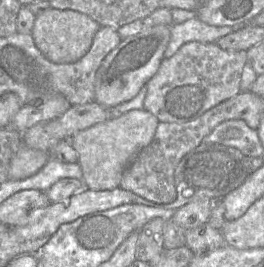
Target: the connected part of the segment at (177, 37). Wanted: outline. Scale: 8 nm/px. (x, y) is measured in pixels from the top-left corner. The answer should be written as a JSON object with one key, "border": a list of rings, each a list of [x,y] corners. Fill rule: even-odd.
{"border":[[[198,17],[188,19],[180,24],[173,24],[171,26],[170,41],[164,52],[164,57],[172,57],[183,44],[191,41],[216,43],[221,37],[235,32],[244,26],[246,24],[222,27],[211,26],[202,22]]]}

